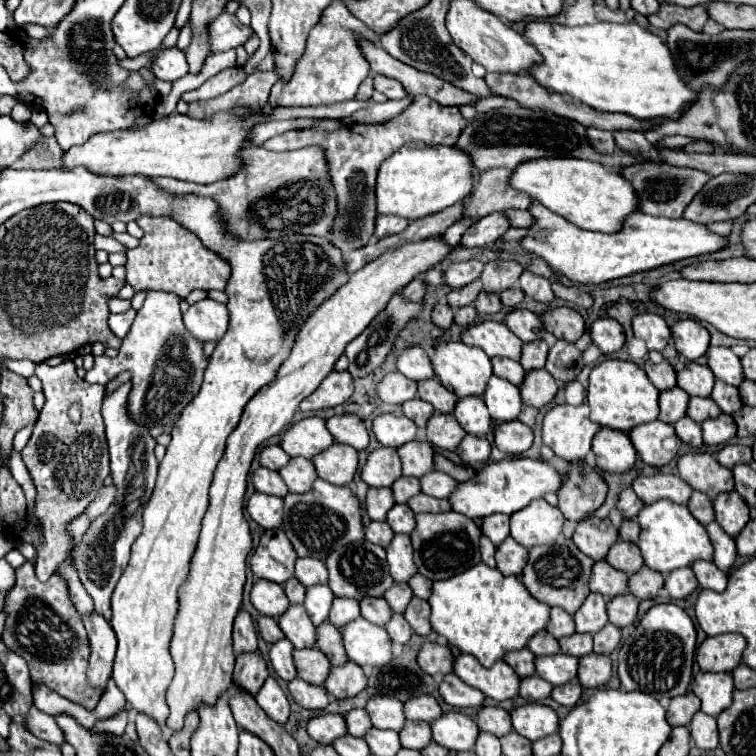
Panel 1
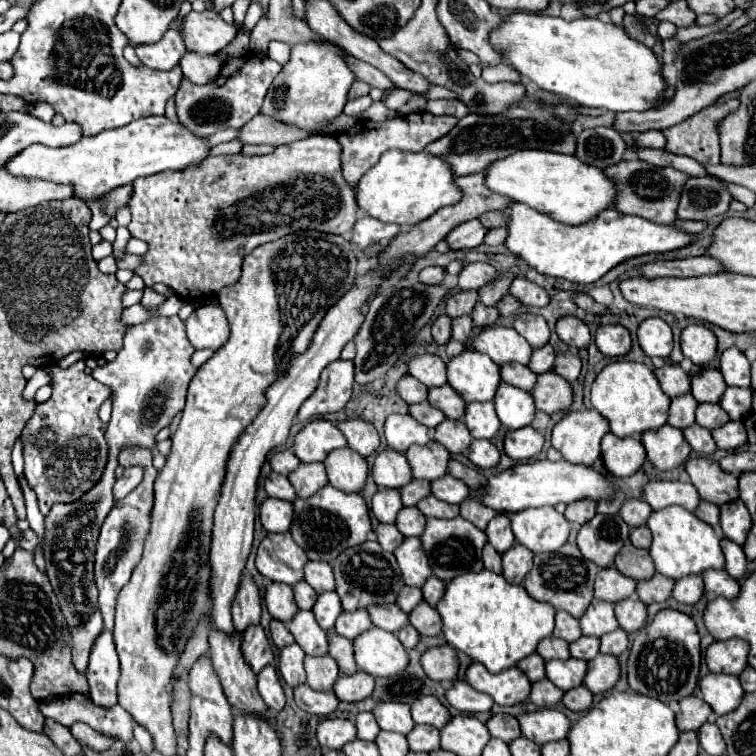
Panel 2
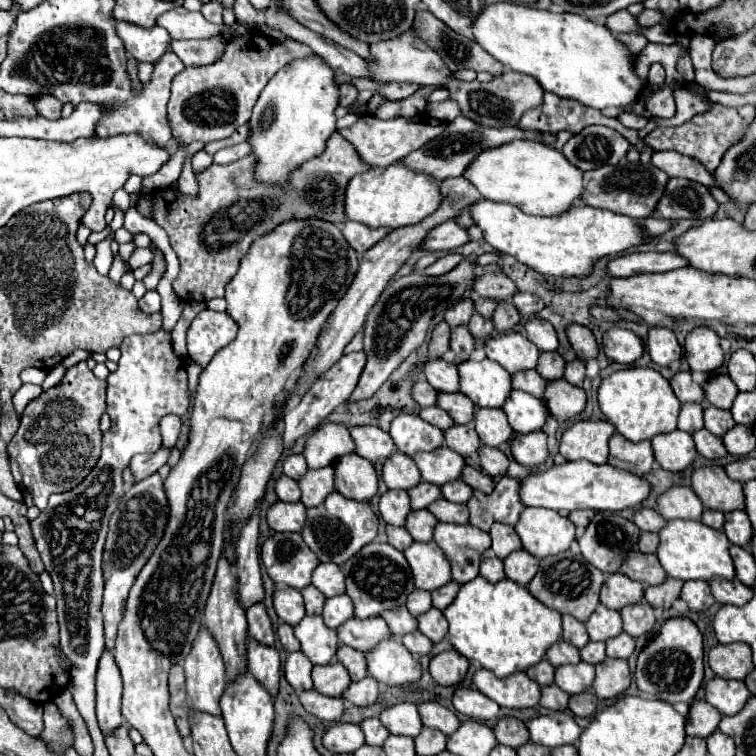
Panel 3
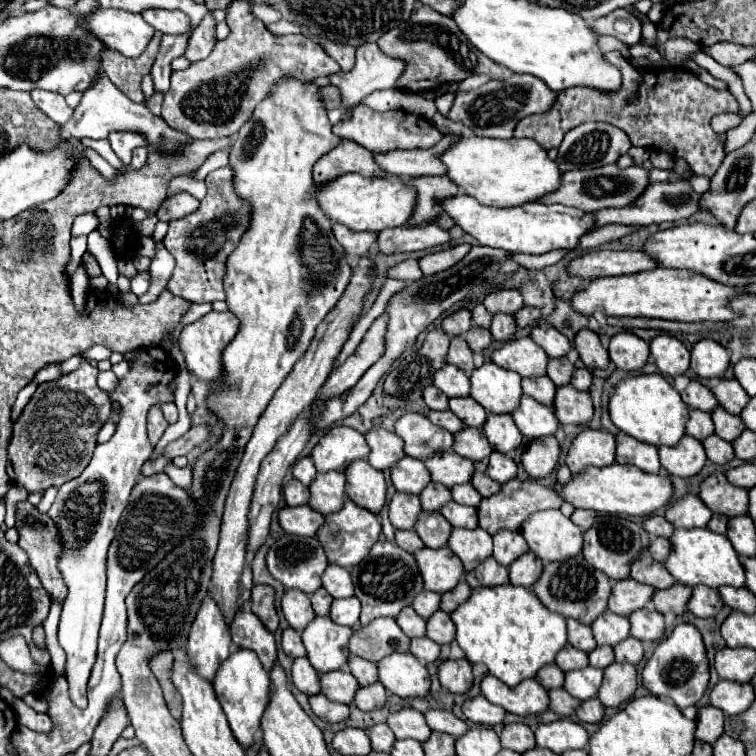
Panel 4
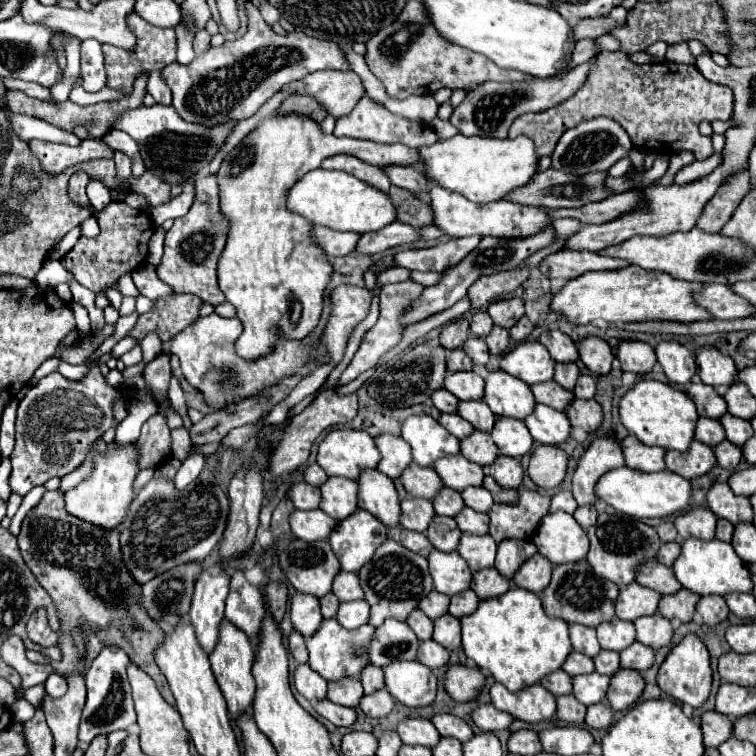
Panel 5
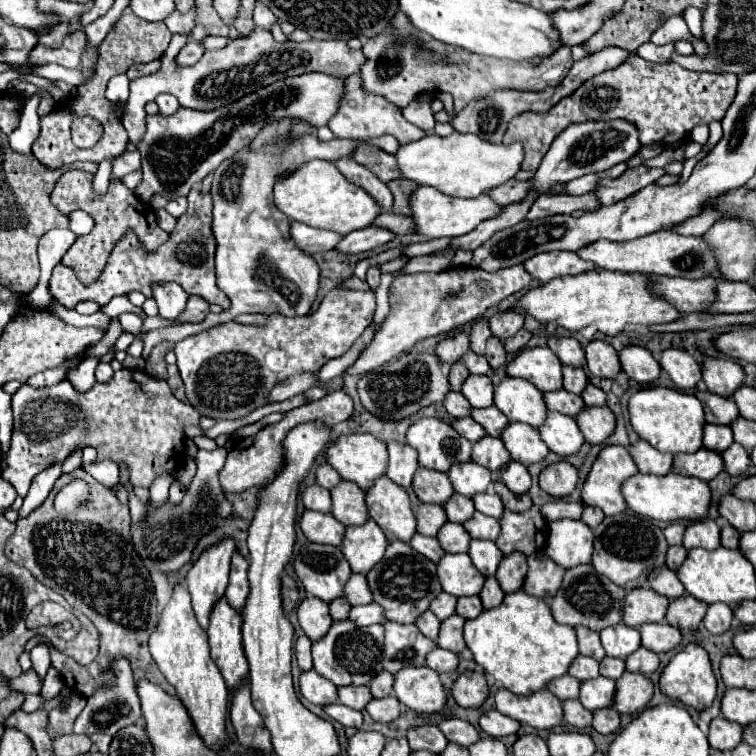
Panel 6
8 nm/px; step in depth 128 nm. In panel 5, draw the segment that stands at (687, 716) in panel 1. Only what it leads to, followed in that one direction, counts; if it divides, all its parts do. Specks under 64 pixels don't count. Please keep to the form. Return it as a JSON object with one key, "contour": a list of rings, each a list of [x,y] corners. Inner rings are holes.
{"contour":[[[704,712],[702,714],[702,736],[704,736],[704,746],[718,748],[724,740],[732,736],[732,720],[720,712]]]}

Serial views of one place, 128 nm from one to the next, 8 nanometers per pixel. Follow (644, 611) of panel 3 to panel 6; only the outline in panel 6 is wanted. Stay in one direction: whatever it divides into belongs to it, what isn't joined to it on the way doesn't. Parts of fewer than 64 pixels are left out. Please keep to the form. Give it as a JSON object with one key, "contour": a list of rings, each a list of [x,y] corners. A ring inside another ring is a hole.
{"contour":[[[656,622],[656,624],[642,624],[640,628],[642,646],[660,654],[676,648],[680,644],[680,630],[670,626],[668,622]]]}

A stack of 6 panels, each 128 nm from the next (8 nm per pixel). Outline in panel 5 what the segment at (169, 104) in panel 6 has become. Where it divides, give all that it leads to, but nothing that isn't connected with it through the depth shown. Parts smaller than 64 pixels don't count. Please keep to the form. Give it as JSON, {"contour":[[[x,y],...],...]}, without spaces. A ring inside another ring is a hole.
{"contour":[[[160,70],[150,72],[150,76],[148,76],[148,92],[154,96],[154,100],[156,100],[158,104],[168,106],[168,104],[172,102],[170,88],[164,84],[164,80],[162,80],[162,72],[160,72]]]}

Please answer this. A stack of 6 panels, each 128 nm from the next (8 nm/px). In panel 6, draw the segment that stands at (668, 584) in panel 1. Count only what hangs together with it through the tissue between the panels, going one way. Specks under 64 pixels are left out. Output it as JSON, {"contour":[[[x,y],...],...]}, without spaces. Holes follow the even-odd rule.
{"contour":[[[710,604],[702,624],[704,624],[704,628],[708,628],[708,632],[722,634],[730,628],[732,616],[734,614],[732,614],[732,608],[728,604]]]}

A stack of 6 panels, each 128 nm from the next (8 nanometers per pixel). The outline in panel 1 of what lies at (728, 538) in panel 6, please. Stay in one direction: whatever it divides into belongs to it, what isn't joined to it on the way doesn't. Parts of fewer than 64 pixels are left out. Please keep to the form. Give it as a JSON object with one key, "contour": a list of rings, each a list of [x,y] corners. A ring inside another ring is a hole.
{"contour":[[[692,492],[690,500],[688,500],[688,510],[690,514],[700,522],[700,524],[708,524],[714,520],[714,508],[712,508],[712,500],[708,496],[704,496],[702,492]]]}

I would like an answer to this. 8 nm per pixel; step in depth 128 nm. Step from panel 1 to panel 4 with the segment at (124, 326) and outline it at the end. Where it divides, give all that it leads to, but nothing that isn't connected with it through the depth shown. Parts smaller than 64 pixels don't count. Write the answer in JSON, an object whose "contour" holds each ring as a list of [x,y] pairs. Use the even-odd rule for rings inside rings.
{"contour":[[[158,244],[156,258],[152,258],[152,266],[150,266],[150,288],[144,296],[138,298],[138,302],[150,304],[150,302],[158,300],[160,292],[166,290],[166,284],[174,272],[174,264],[176,264],[174,256],[162,244]]]}

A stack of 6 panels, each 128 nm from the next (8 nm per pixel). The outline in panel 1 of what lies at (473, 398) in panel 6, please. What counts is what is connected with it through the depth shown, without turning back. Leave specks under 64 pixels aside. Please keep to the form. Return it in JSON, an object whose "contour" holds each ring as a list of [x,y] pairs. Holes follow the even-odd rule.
{"contour":[[[408,346],[408,348],[404,348],[396,356],[396,368],[398,368],[398,372],[402,372],[406,378],[410,378],[414,382],[434,378],[428,354],[420,346]]]}

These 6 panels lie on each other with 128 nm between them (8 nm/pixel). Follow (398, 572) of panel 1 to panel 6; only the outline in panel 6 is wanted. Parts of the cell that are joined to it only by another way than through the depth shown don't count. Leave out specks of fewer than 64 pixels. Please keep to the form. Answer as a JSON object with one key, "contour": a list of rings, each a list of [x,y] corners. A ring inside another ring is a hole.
{"contour":[[[444,554],[436,566],[442,590],[460,598],[474,596],[484,586],[484,576],[476,572],[468,554]]]}

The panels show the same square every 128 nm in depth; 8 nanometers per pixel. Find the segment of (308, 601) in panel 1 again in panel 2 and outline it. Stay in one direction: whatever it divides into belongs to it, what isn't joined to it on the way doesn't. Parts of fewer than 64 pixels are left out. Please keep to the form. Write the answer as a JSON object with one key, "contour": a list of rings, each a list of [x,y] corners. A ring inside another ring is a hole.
{"contour":[[[336,592],[318,594],[316,604],[312,608],[312,612],[316,616],[316,622],[320,624],[322,630],[330,630],[334,626],[334,620],[338,618],[340,610],[342,610],[342,604],[340,604],[340,598],[336,596]]]}

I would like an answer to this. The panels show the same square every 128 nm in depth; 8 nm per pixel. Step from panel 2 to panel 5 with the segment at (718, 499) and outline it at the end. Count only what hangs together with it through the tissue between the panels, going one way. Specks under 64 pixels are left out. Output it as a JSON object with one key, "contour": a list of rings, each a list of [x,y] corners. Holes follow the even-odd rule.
{"contour":[[[714,482],[706,494],[708,508],[720,516],[730,520],[732,524],[752,522],[752,506],[746,496],[736,496],[726,482]]]}

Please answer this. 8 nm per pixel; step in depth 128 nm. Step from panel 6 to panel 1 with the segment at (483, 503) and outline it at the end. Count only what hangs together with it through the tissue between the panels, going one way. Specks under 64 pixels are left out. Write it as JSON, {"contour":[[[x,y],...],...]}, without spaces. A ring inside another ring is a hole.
{"contour":[[[432,470],[420,478],[420,490],[434,498],[448,498],[454,488],[456,488],[456,480],[438,470]]]}

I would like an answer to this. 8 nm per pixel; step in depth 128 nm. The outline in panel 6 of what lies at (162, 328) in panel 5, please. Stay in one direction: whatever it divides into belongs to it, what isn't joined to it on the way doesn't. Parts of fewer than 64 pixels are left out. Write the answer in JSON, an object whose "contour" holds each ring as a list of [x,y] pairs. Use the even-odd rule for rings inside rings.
{"contour":[[[190,296],[184,312],[180,314],[180,318],[176,318],[176,324],[182,324],[182,322],[202,322],[206,318],[206,314],[208,314],[208,308],[210,308],[210,304],[204,298]],[[170,342],[156,344],[156,348],[152,350],[149,358],[146,360],[145,371],[162,378],[162,380],[166,380],[168,374],[166,374],[166,360],[164,360],[164,356],[166,356],[168,350],[172,350]]]}

